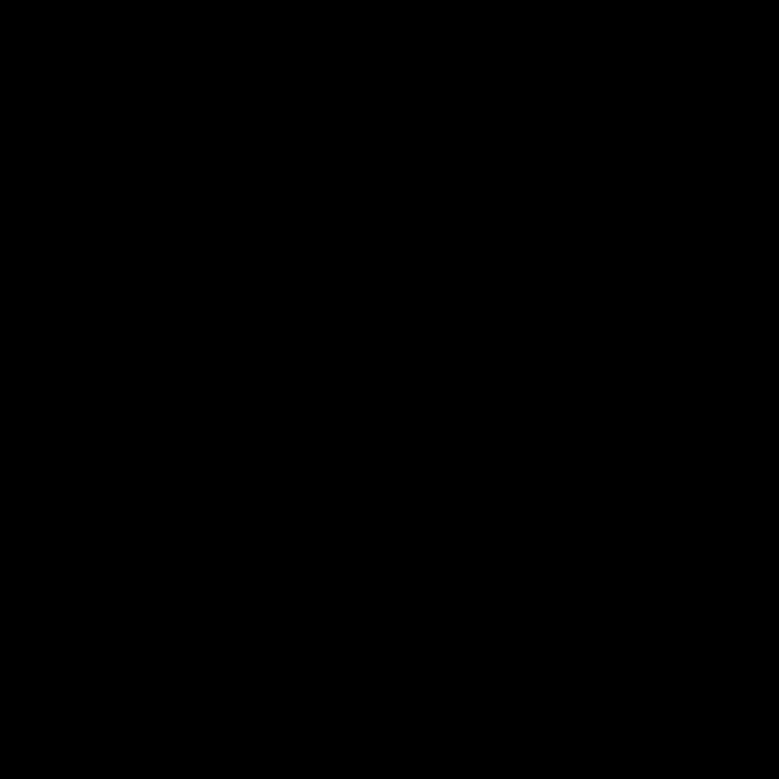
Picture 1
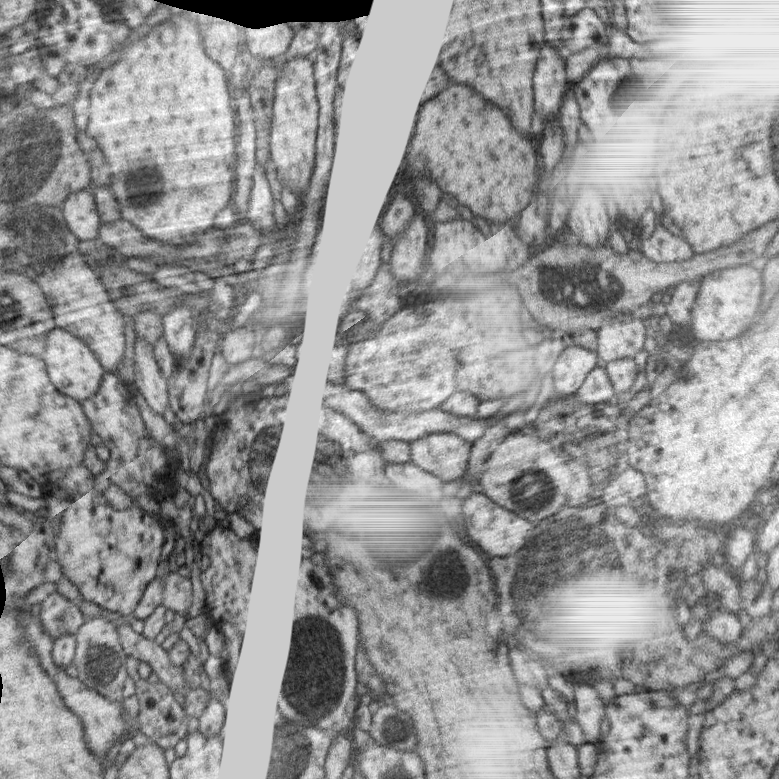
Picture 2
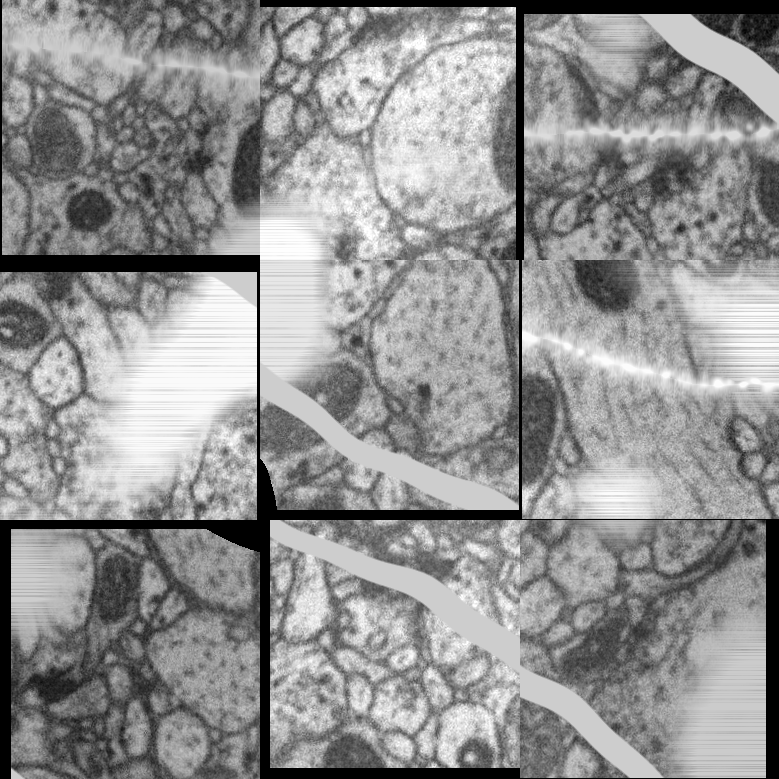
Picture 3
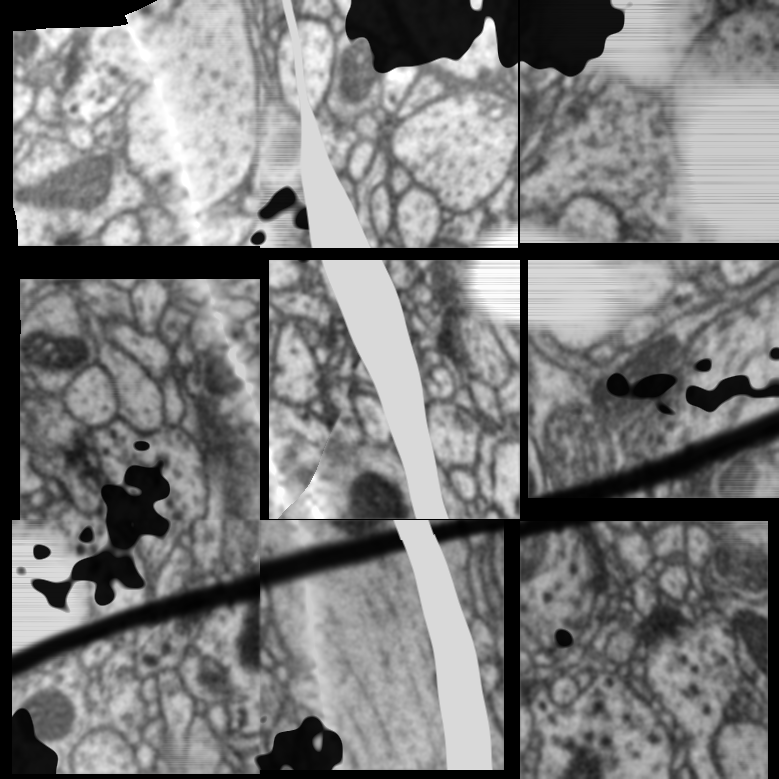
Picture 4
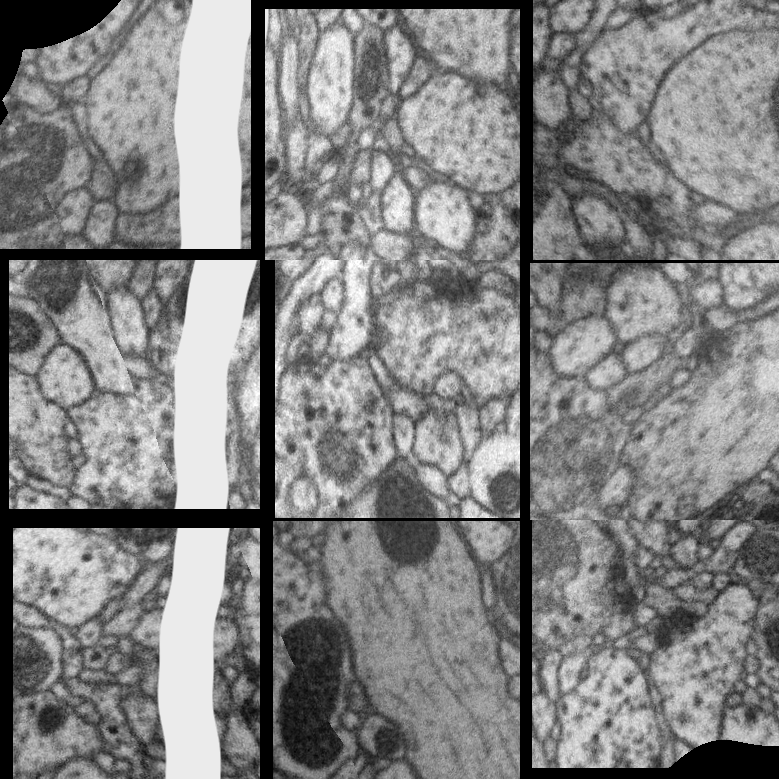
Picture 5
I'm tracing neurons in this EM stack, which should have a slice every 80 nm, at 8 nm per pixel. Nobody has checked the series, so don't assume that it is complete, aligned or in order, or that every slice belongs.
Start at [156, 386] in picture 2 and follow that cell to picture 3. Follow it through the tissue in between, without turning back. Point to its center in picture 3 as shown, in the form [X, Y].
[135, 334]

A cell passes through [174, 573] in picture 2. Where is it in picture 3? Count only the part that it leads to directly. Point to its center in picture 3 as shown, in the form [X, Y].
[179, 98]

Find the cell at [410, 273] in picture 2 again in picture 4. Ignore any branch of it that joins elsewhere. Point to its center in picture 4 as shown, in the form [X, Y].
[382, 205]

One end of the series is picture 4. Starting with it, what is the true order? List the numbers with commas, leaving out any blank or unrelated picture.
4, 3, 5, 2

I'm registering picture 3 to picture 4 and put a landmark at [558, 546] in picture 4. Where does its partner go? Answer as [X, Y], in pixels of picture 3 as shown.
[535, 90]

